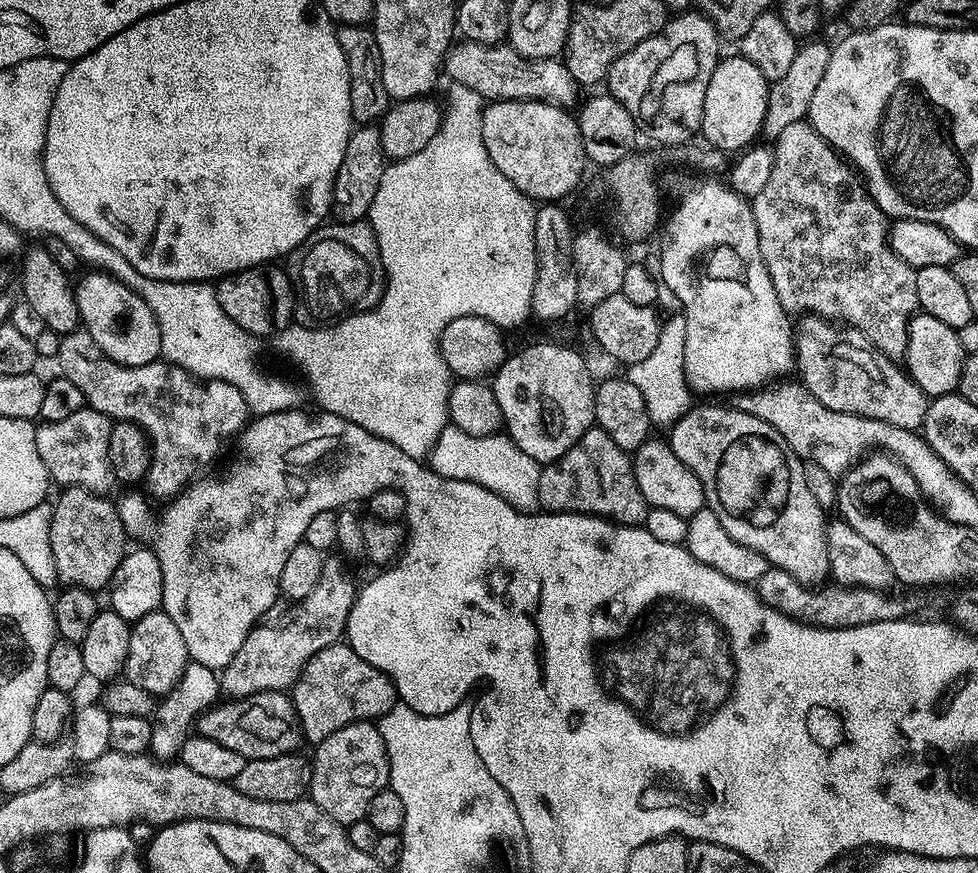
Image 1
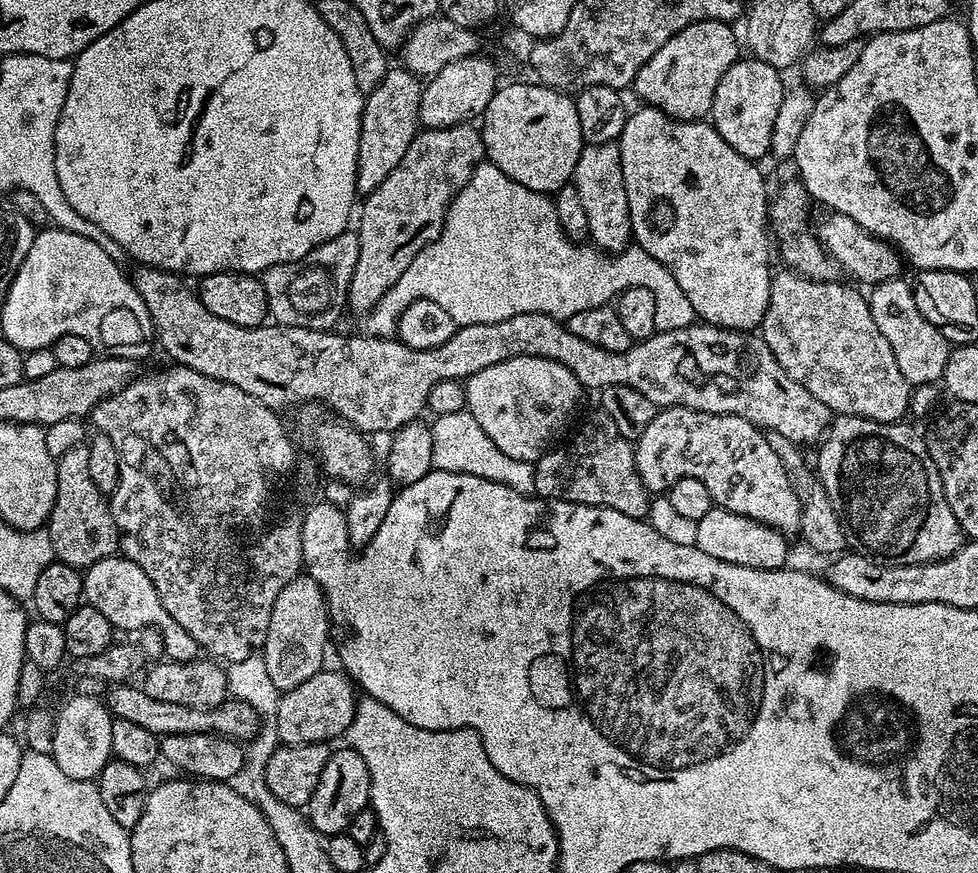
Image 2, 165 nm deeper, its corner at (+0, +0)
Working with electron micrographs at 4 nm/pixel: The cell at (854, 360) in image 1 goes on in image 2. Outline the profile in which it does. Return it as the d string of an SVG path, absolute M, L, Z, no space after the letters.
M791 270L777 271L770 286L768 309L759 326L762 339L770 346L778 366L782 366L794 382L806 386L806 390L834 414L857 416L879 424L903 421L904 415L908 416L910 412L913 385L908 383L902 370L898 370L894 350L890 350L890 342L882 338L882 330L878 330L878 322L874 322L870 314L867 299L840 283L810 280Z

